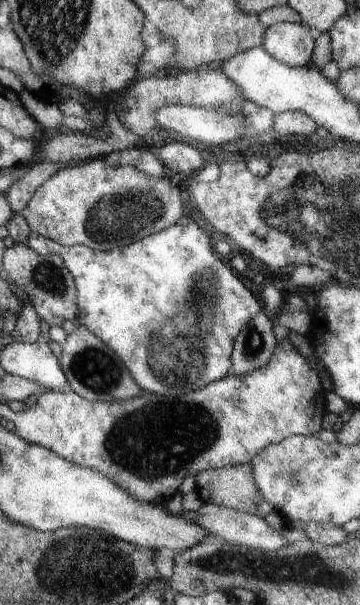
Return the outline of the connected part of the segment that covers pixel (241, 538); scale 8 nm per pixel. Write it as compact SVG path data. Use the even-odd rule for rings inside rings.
M203 504L197 512L185 512L181 516L187 522L197 524L203 530L207 530L209 536L221 538L225 544L233 544L233 546L241 546L241 548L249 548L249 550L263 550L263 552L271 552L271 550L279 550L279 548L287 546L287 542L279 536L279 532L273 530L263 518L243 514L243 512L237 512L231 508L223 508L223 506L215 506L215 504Z

